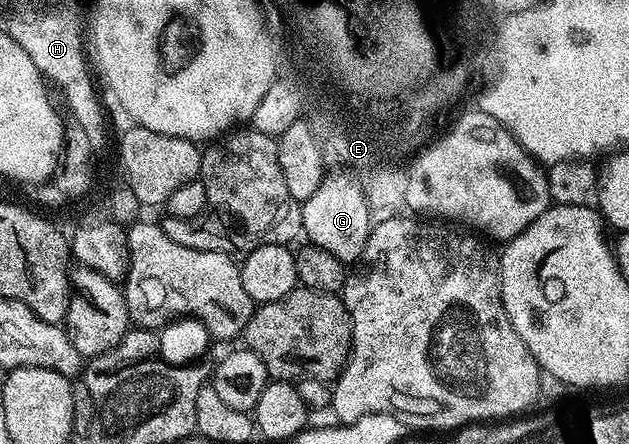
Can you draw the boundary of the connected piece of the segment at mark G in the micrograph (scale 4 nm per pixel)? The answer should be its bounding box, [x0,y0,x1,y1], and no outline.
[301,177,371,262]

